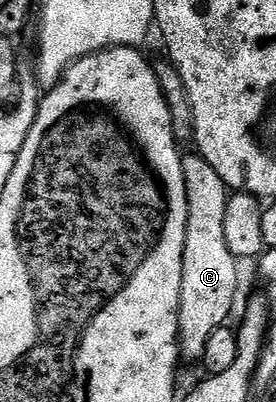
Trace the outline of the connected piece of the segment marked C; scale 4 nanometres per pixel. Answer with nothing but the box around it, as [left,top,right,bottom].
[178,152,239,363]

